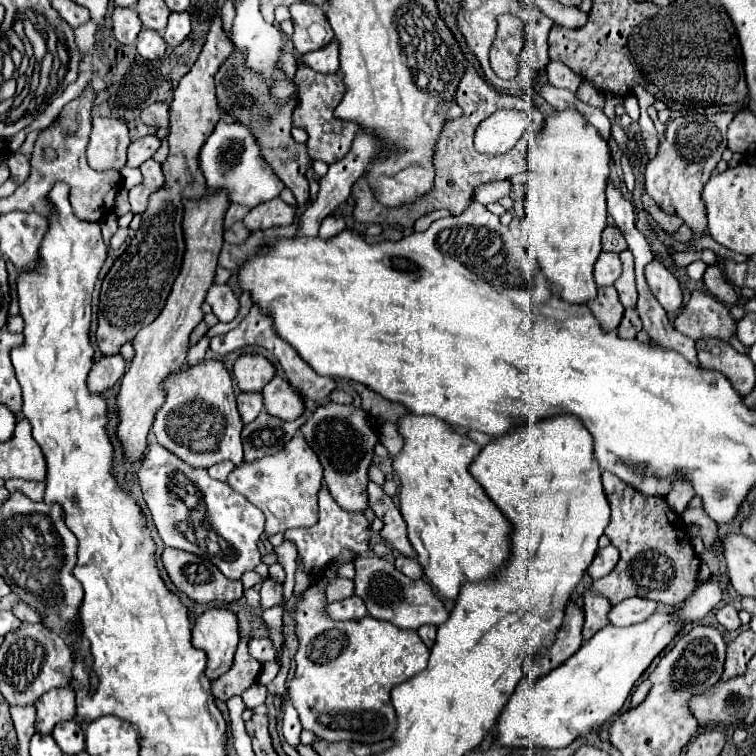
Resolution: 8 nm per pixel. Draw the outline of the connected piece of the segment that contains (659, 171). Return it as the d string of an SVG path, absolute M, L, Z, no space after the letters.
M733 113L713 115L685 115L667 123L667 131L659 141L657 155L647 161L645 185L647 193L657 205L671 215L679 215L699 235L705 235L707 213L703 209L701 191L709 181L715 165L721 161L721 153L727 149L727 125L733 121Z

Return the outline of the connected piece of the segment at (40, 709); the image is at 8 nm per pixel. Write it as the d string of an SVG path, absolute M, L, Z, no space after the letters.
M51 689L35 703L37 731L49 735L59 721L71 721L75 717L75 693L71 689Z

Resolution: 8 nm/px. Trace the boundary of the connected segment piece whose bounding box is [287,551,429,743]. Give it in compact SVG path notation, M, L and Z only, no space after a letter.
M343 553L335 565L329 565L319 579L311 581L309 587L303 589L301 599L289 609L289 617L295 625L295 635L299 639L299 647L295 653L295 673L287 683L289 699L295 711L299 713L299 721L303 729L313 731L317 737L327 741L359 741L359 743L377 743L389 739L395 733L397 715L391 705L391 689L397 683L411 679L413 675L421 673L429 661L429 649L417 635L417 631L399 629L393 623L373 619L371 615L359 621L335 621L327 615L327 597L325 587L335 579L339 567L351 563L355 557L353 553Z

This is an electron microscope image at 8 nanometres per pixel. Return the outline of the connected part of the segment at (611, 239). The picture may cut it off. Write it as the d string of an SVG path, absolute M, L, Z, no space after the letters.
M605 227L603 231L603 251L613 251L613 253L621 253L627 249L627 243L623 239L623 233L619 233L617 227Z

